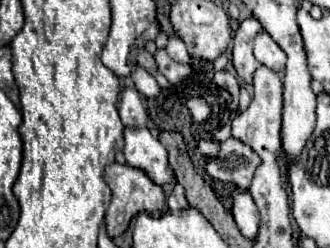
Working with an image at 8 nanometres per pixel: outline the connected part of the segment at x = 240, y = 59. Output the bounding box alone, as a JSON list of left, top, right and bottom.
[234,18,262,84]

